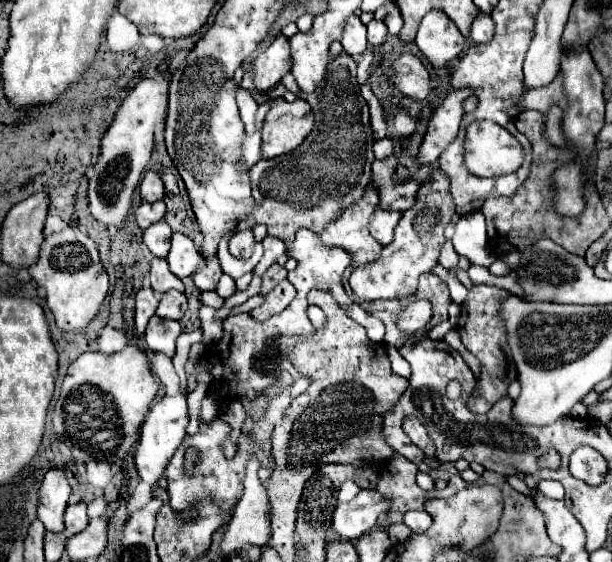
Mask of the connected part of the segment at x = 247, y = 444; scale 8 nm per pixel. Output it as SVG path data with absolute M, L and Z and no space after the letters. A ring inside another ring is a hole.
M220 417L212 419L210 423L200 423L200 429L194 433L194 435L186 435L182 445L176 449L174 457L170 459L168 467L166 467L166 481L168 481L168 497L170 497L170 507L174 511L184 511L188 507L194 507L200 499L212 499L216 503L220 503L220 507L234 507L240 497L242 497L242 481L244 481L244 475L246 475L246 467L248 467L248 461L250 459L258 459L262 467L268 467L268 459L260 457L258 455L258 443L254 441L254 437L248 433L248 431L242 431L240 437L238 437L238 451L234 455L234 459L228 459L222 451L222 445L224 441L228 439L232 427L228 423L224 423ZM188 447L196 447L200 451L200 465L194 467L196 473L192 475L186 475L182 465L184 465L184 453Z

